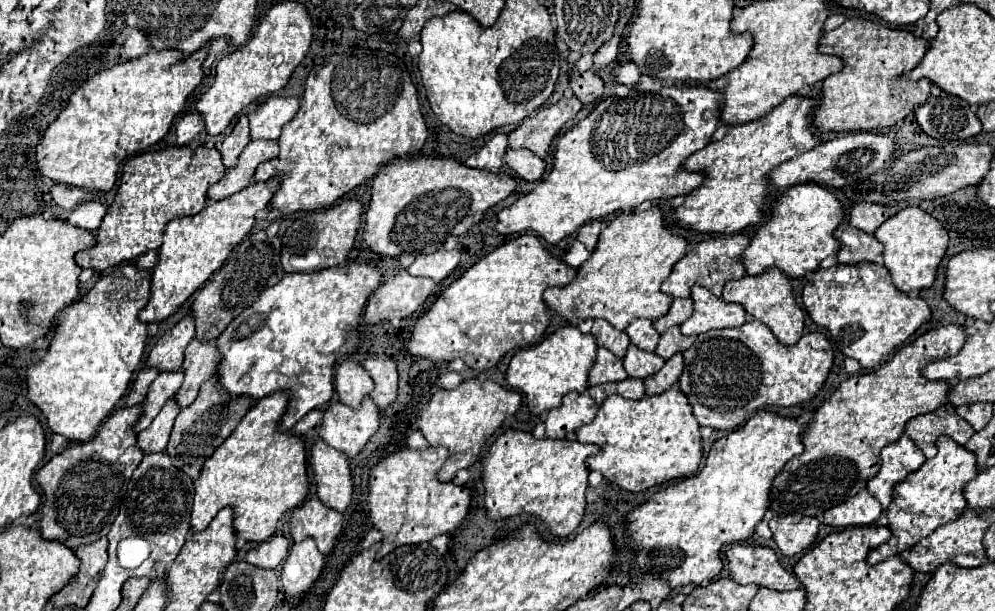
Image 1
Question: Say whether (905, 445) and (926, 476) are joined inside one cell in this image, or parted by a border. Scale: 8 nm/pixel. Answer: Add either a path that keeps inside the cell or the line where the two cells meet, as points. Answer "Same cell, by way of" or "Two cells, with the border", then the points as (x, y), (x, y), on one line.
Two cells, with the border (885, 510), (888, 506), (893, 505), (893, 495), (897, 485), (911, 473), (919, 470), (927, 459)

